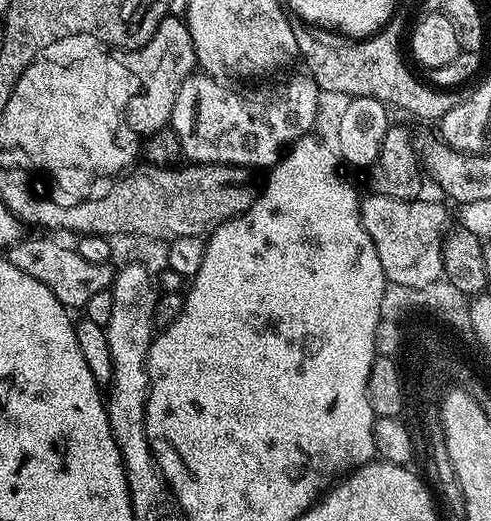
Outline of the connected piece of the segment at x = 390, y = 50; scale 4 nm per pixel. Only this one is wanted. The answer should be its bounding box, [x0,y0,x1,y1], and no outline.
[295,24,464,123]

